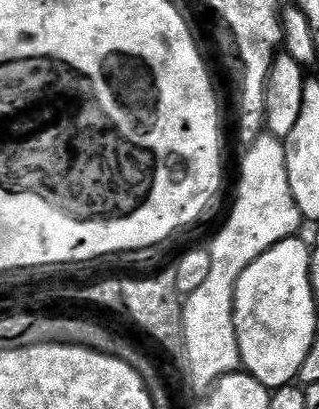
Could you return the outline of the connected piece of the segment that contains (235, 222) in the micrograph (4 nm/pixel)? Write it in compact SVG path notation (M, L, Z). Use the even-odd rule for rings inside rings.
M261 134L248 147L249 153L241 160L241 181L237 184L237 201L229 212L229 221L218 230L213 245L207 248L211 254L211 270L199 290L184 297L181 310L185 331L183 356L189 359L194 386L202 390L212 388L224 376L242 367L233 303L243 270L271 246L296 237L303 225L301 211L287 182L287 158L282 137Z

